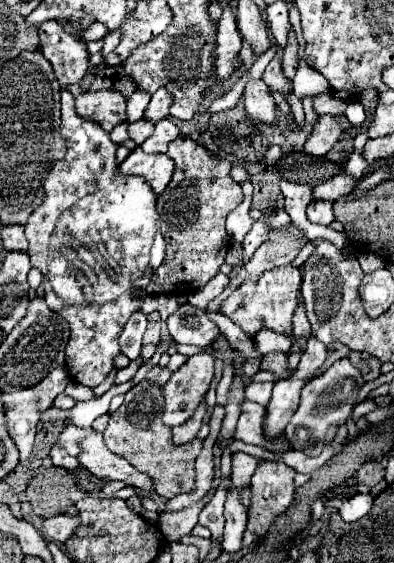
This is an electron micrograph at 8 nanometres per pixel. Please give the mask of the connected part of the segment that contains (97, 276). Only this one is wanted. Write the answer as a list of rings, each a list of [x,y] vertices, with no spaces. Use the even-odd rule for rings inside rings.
[[[67,90],[61,92],[61,118],[67,154],[53,166],[43,182],[45,200],[29,216],[25,238],[29,242],[27,252],[31,256],[31,266],[39,268],[43,274],[41,286],[45,288],[48,307],[67,320],[71,330],[65,348],[69,376],[79,384],[95,388],[109,376],[115,358],[121,354],[119,336],[123,326],[145,300],[134,293],[136,290],[143,292],[151,281],[164,260],[167,243],[160,231],[161,218],[155,208],[157,196],[153,196],[153,200],[137,196],[137,178],[117,172],[117,144],[99,122],[85,120],[75,112],[73,94]],[[47,246],[49,258],[45,260]]]

